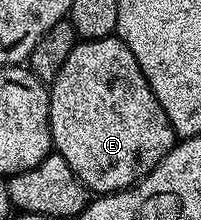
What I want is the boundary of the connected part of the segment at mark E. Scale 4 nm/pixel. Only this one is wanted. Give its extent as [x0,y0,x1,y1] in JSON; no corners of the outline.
[48,37,175,195]

